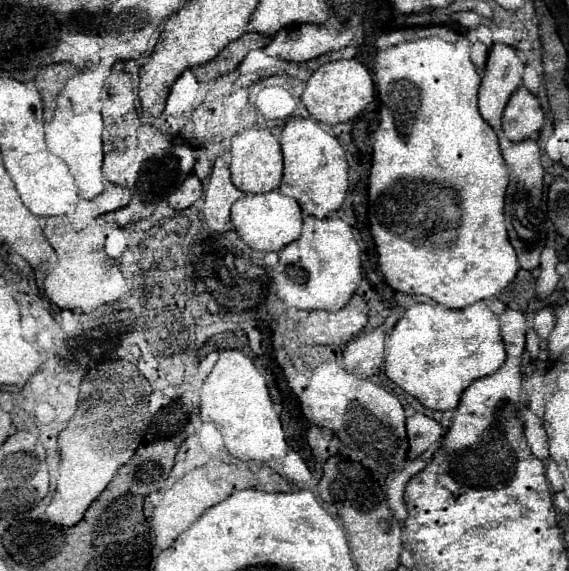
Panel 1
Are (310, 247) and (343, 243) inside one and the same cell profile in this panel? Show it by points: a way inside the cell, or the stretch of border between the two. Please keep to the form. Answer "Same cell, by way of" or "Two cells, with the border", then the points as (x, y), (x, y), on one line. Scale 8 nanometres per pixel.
Same cell, by way of (327, 241)

